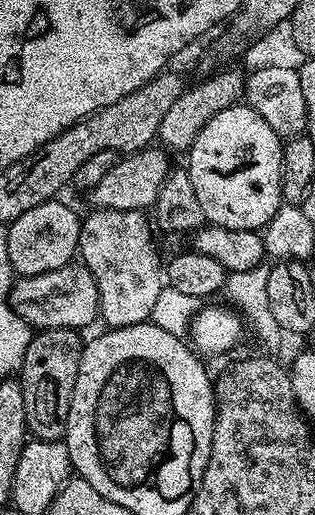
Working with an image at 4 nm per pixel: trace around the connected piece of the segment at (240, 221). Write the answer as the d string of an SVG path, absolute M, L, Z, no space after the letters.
M237 103L228 107L219 114L212 115L212 119L208 119L203 130L196 135L188 150L190 156L190 165L188 164L188 172L192 179L192 187L196 187L196 199L202 208L203 218L209 224L219 225L225 229L235 229L236 231L244 231L245 229L265 230L266 225L276 215L276 211L284 204L282 199L282 151L284 148L283 138L276 135L276 131L272 131L272 127L268 127L268 123L264 123L264 119L260 119L260 115L249 105L245 103Z

